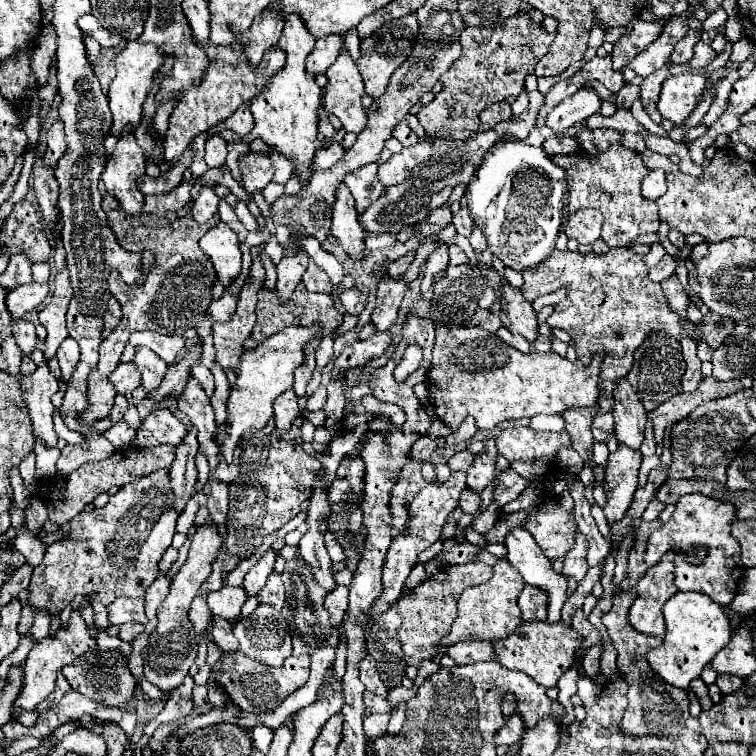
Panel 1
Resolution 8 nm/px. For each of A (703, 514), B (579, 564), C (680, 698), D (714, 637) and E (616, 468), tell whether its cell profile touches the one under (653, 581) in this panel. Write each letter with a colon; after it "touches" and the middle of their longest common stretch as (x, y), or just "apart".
A: touches (674, 567)
B: apart
C: touches (634, 627)
D: touches (663, 614)
E: apart

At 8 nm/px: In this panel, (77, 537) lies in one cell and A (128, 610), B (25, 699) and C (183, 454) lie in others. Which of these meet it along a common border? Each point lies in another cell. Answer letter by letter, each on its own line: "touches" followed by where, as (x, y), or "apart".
A: touches (117, 597)
B: touches (92, 597)
C: touches (172, 492)

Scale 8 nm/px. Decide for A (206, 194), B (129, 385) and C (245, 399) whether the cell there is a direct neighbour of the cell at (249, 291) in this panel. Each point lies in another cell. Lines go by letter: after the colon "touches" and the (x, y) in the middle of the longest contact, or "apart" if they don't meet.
A: apart
B: apart
C: touches (239, 359)

